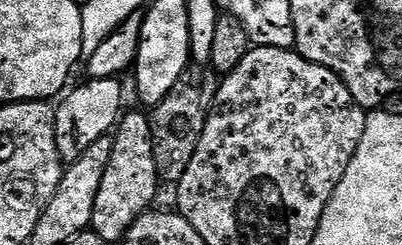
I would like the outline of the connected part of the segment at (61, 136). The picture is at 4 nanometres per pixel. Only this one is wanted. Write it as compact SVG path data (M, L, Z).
M85 79L83 83L76 89L73 87L59 101L61 104L55 105L58 154L65 165L73 164L78 158L82 158L82 153L94 142L98 142L98 138L109 135L120 123L122 109L125 107L125 105L123 106L124 88L120 85L119 79Z

